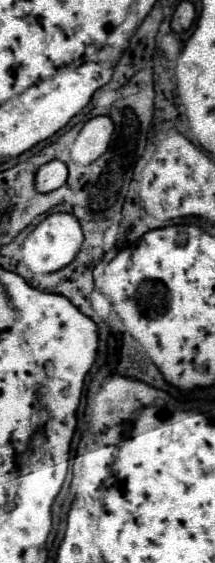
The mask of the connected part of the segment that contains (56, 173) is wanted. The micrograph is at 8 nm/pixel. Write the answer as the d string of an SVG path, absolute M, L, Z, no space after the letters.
M51 160L37 170L35 188L39 192L51 192L63 186L65 182L67 182L67 164L61 160Z

